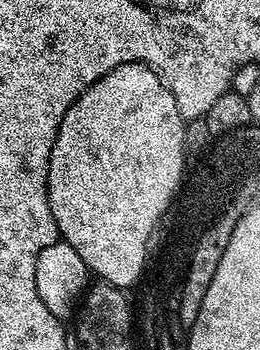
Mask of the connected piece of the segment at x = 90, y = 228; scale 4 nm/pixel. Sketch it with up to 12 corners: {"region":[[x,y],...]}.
{"region":[[135,61],[68,107],[59,238],[137,286],[181,164],[182,116]]}

